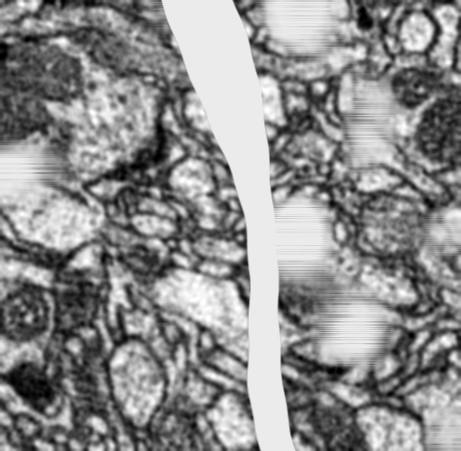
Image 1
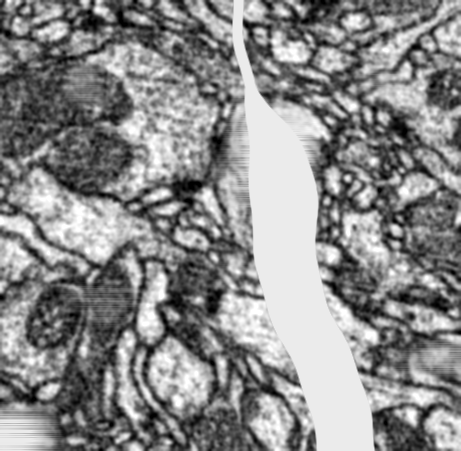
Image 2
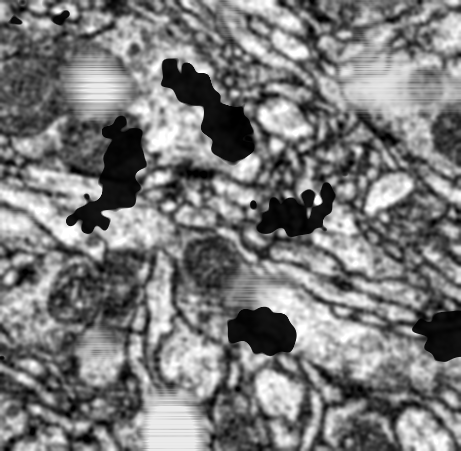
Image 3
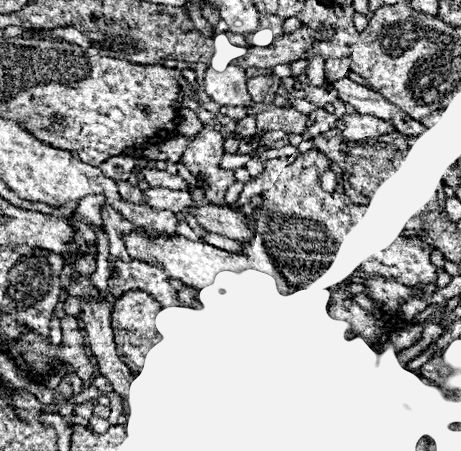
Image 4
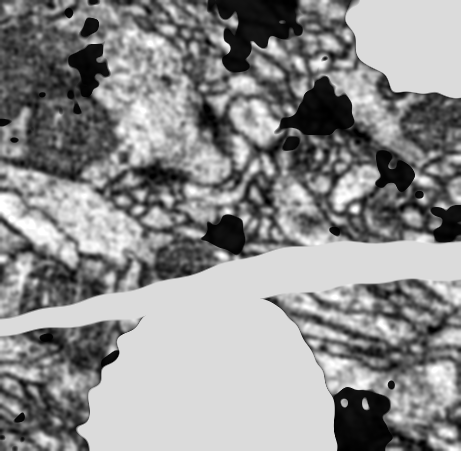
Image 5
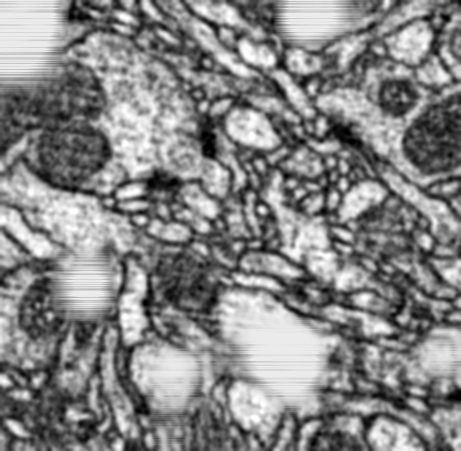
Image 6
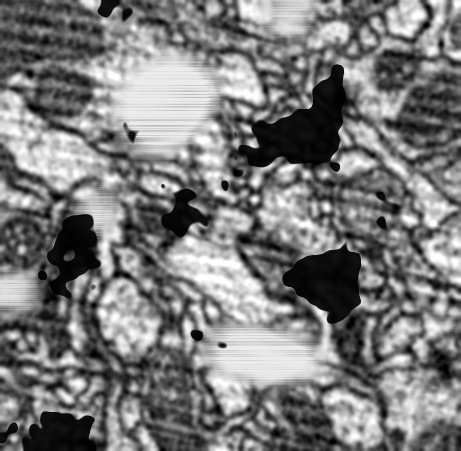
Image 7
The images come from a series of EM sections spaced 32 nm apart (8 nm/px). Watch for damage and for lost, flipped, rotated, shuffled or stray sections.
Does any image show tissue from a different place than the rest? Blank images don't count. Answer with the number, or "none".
none

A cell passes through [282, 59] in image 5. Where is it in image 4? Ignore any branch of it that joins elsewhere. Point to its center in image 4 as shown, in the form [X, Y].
[235, 6]

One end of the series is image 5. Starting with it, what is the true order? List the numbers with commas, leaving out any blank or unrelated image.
5, 3, 6, 2, 7, 1, 4

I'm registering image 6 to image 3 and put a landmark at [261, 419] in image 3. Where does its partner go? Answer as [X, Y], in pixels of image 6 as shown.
[234, 431]

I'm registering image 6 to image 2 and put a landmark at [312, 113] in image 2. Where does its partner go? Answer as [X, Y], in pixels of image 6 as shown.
[264, 118]

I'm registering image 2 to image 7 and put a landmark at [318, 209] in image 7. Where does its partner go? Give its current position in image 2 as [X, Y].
[390, 235]

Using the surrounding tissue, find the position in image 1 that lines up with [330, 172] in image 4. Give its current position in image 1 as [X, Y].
[343, 224]

